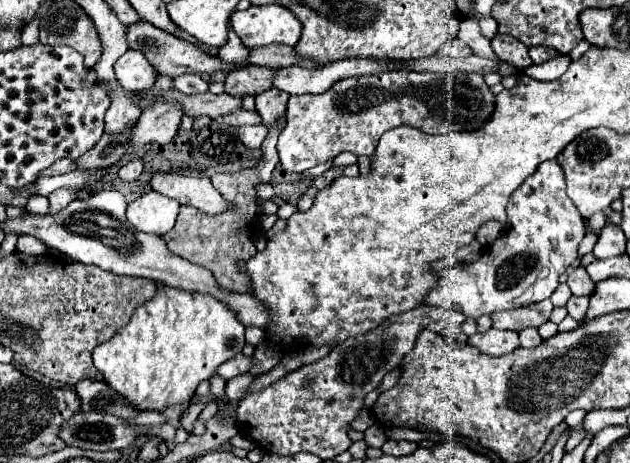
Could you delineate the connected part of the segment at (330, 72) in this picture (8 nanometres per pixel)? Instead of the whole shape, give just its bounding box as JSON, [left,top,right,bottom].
[273,58,401,94]

